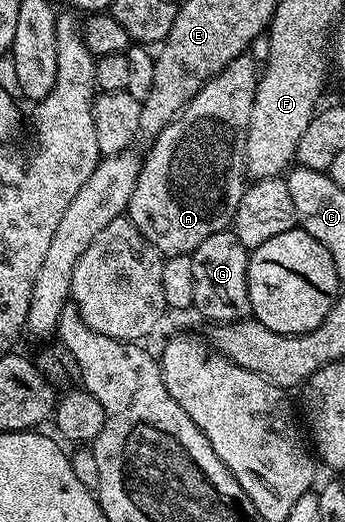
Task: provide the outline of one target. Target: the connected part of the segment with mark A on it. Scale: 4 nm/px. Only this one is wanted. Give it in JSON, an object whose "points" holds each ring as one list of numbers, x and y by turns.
{"points":[[242,55,226,69,210,77,209,82,185,104,158,137,152,138,149,154,144,154,141,173,129,200,129,222,165,257,191,255,207,235,224,233,232,226,239,199,245,194,247,174,244,149,247,143,248,117,251,115,259,76,259,65]]}

